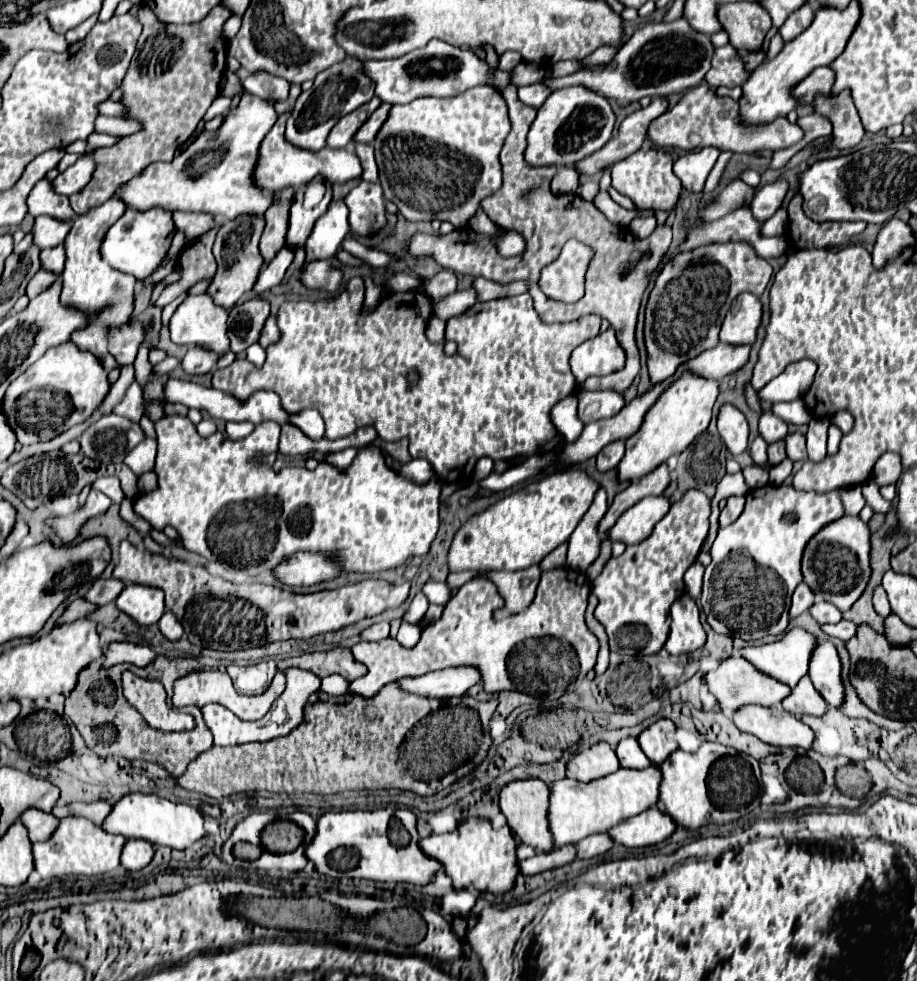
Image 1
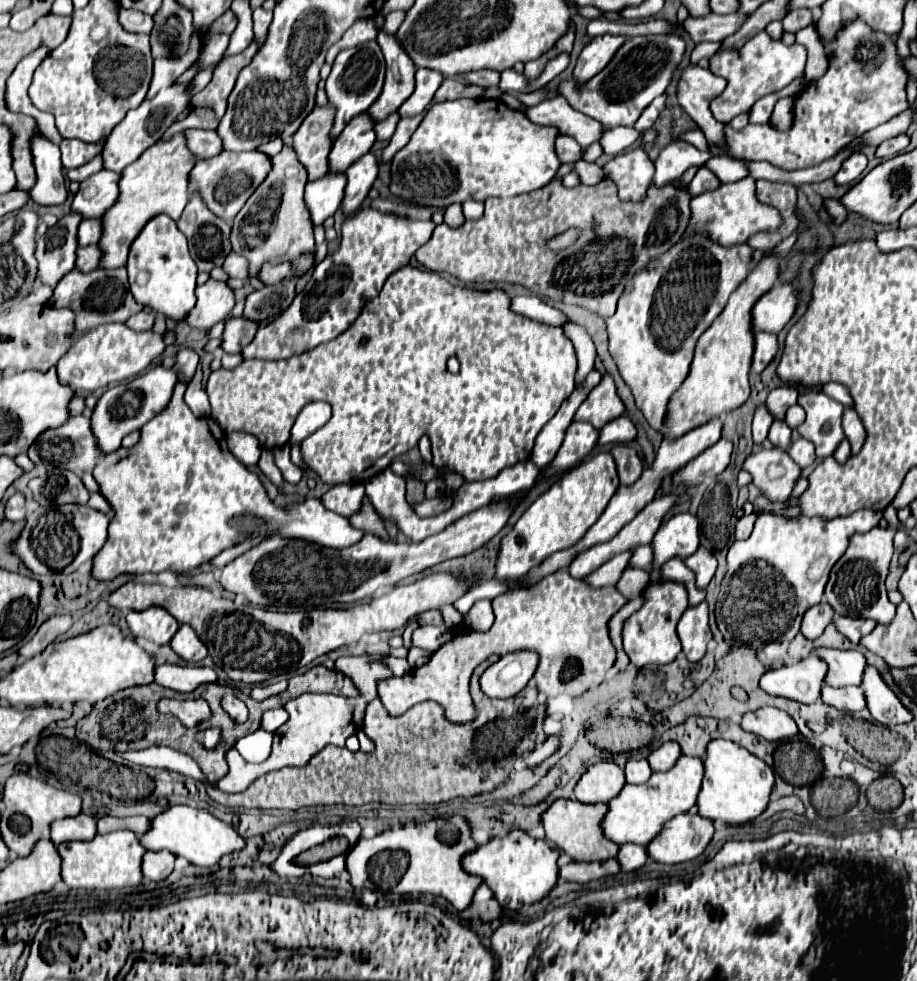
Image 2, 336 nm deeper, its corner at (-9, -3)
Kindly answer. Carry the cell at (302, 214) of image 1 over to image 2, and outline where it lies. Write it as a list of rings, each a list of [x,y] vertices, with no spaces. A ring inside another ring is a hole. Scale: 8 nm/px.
[[[361,113],[341,131],[329,155],[331,171],[345,171],[357,161],[357,157],[365,155],[371,149],[375,143],[373,125],[375,121],[367,113]]]

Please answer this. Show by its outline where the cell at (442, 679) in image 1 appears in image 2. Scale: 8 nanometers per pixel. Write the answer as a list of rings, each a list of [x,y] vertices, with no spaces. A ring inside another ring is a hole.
[[[513,651],[503,655],[481,675],[481,689],[489,697],[515,697],[535,675],[539,655],[535,651]]]

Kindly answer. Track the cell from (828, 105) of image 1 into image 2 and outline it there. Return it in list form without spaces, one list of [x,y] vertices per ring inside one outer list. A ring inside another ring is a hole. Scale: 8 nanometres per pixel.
[[[859,151],[857,155],[851,155],[843,165],[841,165],[841,171],[837,171],[837,175],[833,177],[835,179],[835,185],[847,185],[847,183],[853,183],[855,179],[861,177],[861,173],[865,171],[867,167],[867,157]]]

